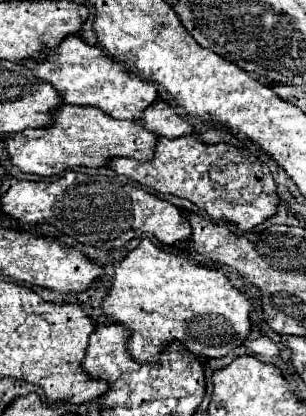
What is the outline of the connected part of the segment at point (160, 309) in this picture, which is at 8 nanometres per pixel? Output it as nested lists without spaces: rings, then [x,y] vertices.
[[[144,238],[140,246],[128,252],[128,256],[116,266],[112,286],[106,292],[100,306],[100,310],[108,320],[122,324],[130,332],[128,352],[140,364],[158,362],[162,346],[172,340],[182,342],[196,356],[204,356],[204,358],[226,356],[232,348],[240,346],[248,336],[250,308],[252,308],[250,300],[228,282],[224,272],[190,264],[182,256],[172,256],[171,253],[160,250],[148,238]]]

